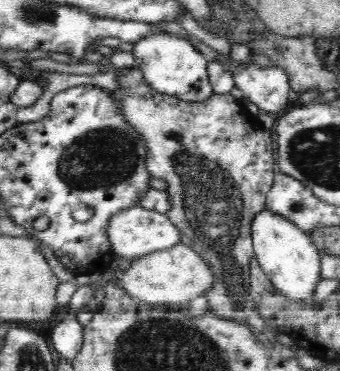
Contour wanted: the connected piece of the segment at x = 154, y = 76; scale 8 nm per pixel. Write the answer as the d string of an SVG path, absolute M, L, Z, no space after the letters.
M171 34L152 35L138 41L133 54L135 66L143 74L144 80L159 93L193 102L207 101L214 94L208 72L209 61L189 40Z

